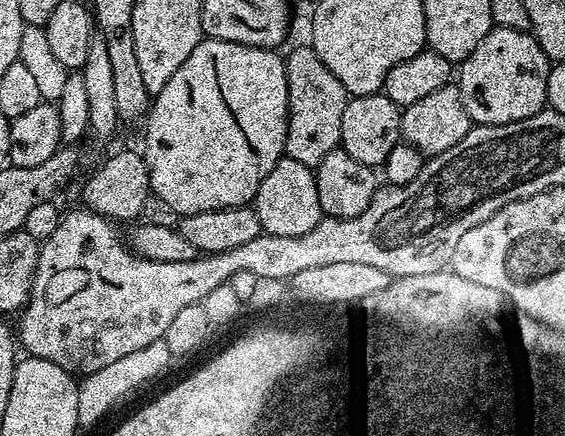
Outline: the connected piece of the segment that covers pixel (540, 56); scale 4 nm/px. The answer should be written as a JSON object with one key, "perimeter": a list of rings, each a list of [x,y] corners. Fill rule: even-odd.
{"perimeter":[[[495,26],[457,66],[457,85],[461,104],[469,112],[472,123],[480,126],[513,124],[538,114],[547,104],[545,80],[549,63],[537,44],[534,34]]]}

